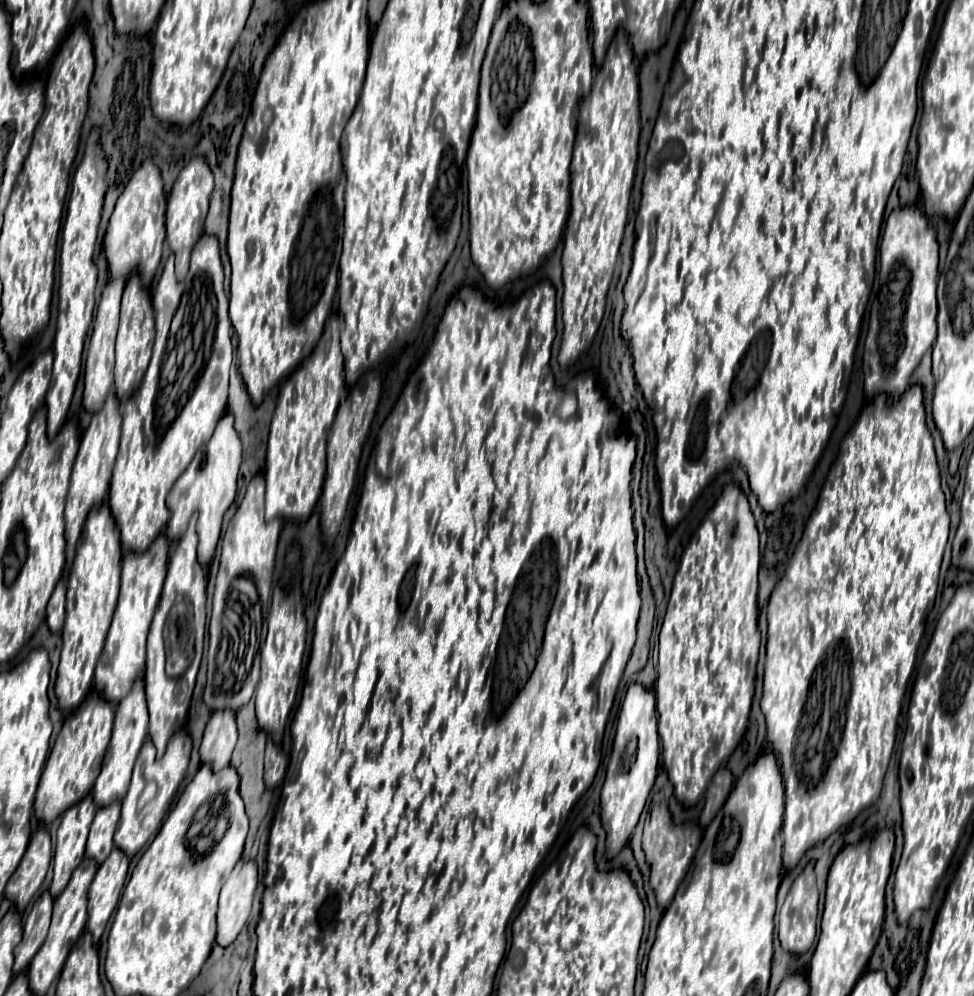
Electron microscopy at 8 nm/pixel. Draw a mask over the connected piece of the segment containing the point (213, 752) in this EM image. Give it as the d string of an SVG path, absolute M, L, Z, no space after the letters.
M232 710L212 712L212 718L204 730L204 740L200 746L202 764L210 764L214 772L230 764L238 740L236 732L236 714Z

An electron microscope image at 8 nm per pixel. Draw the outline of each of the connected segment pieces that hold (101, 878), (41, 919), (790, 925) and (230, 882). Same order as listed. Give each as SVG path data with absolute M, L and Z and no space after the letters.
M114 848L112 854L106 858L106 862L98 868L90 894L88 894L88 932L92 934L94 944L98 944L112 912L118 906L118 900L122 896L124 884L126 884L126 874L128 874L128 856Z
M44 892L36 900L36 904L34 904L26 924L24 924L22 942L16 946L16 952L14 952L14 956L16 956L14 976L18 976L20 972L28 970L34 954L44 944L48 928L50 928L50 916L52 916L52 896L48 892Z
M810 862L804 872L794 880L780 910L778 938L784 952L802 956L812 948L816 940L816 918L818 888L814 878L814 864Z
M240 860L220 892L216 944L226 948L238 938L252 910L256 886L256 864Z

